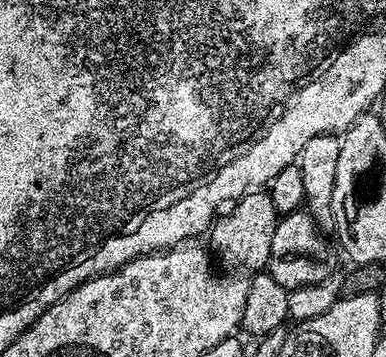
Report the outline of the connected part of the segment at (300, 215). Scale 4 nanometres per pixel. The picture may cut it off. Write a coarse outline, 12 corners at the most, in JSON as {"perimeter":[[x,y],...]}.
{"perimeter":[[305,209],[283,214],[266,270],[288,291],[320,284],[335,247]]}

